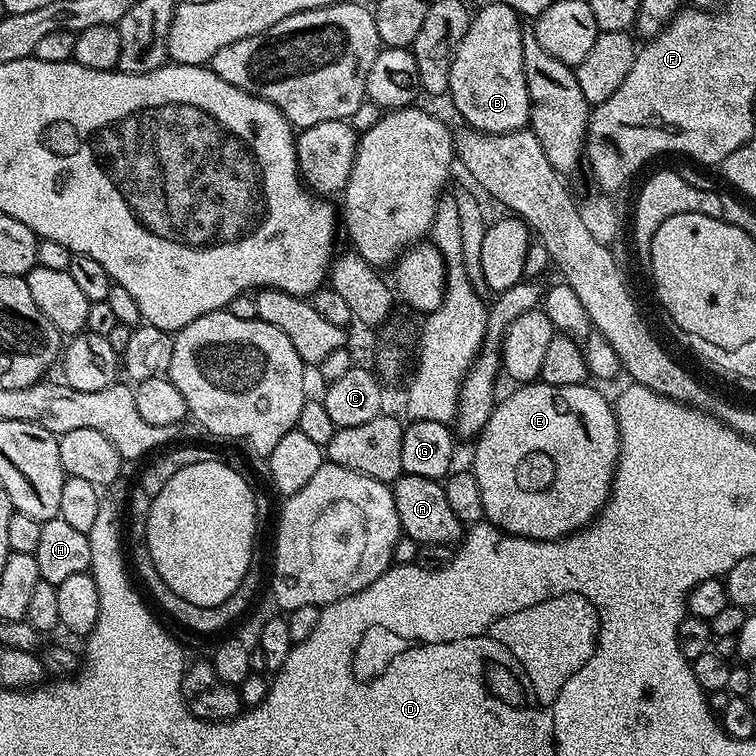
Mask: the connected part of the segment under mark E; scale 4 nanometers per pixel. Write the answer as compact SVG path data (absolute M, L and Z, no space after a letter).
M533 382L517 387L517 392L512 392L508 397L501 399L493 408L486 426L475 437L476 453L472 456L470 471L478 482L478 491L482 494L482 510L484 520L501 528L512 536L525 536L531 540L560 540L563 536L587 528L595 520L596 515L604 508L612 493L612 478L616 475L616 459L620 457L620 427L616 421L616 409L611 399L607 400L596 388L591 388L591 383L575 384L574 386L554 386L543 382Z

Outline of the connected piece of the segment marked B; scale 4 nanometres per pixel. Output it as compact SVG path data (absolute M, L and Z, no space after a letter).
M503 2L488 4L485 8L475 9L468 24L466 34L458 46L450 66L450 86L447 95L452 96L452 104L467 127L477 132L519 132L529 123L532 100L526 90L526 78L522 66L522 42L525 29L520 28L522 17Z

